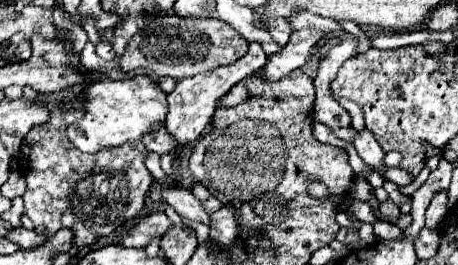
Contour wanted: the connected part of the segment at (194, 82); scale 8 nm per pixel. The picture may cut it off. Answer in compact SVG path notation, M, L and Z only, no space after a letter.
M249 43L249 51L245 57L241 57L239 61L235 63L229 63L225 67L217 67L213 71L207 71L207 73L199 73L199 75L193 75L189 79L183 79L183 81L177 81L175 89L167 95L167 101L169 101L169 113L167 113L167 119L165 119L165 129L167 133L179 143L179 145L185 145L185 143L191 143L195 141L203 127L211 121L213 113L215 113L215 107L217 107L217 99L223 97L237 81L241 81L245 75L251 75L255 73L259 67L263 67L267 61L267 55L265 51L261 49L259 43Z

